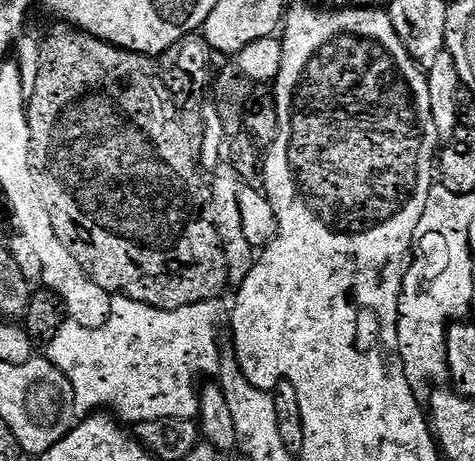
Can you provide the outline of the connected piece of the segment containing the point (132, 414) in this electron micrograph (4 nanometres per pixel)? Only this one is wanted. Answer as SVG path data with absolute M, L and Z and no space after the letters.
M120 296L117 300L117 307L111 313L109 320L98 329L87 329L70 318L64 319L62 326L58 328L56 337L45 346L45 356L62 373L70 391L72 388L73 406L81 412L80 415L85 416L105 409L111 411L122 423L131 426L143 424L145 421L196 419L199 413L199 383L197 384L197 380L201 374L216 375L219 365L222 363L221 351L219 352L219 322L225 312L222 312L221 305L220 301L206 300L204 303L194 303L191 307L179 307L175 311L161 311L159 308L149 307L147 304L139 303L127 296Z

